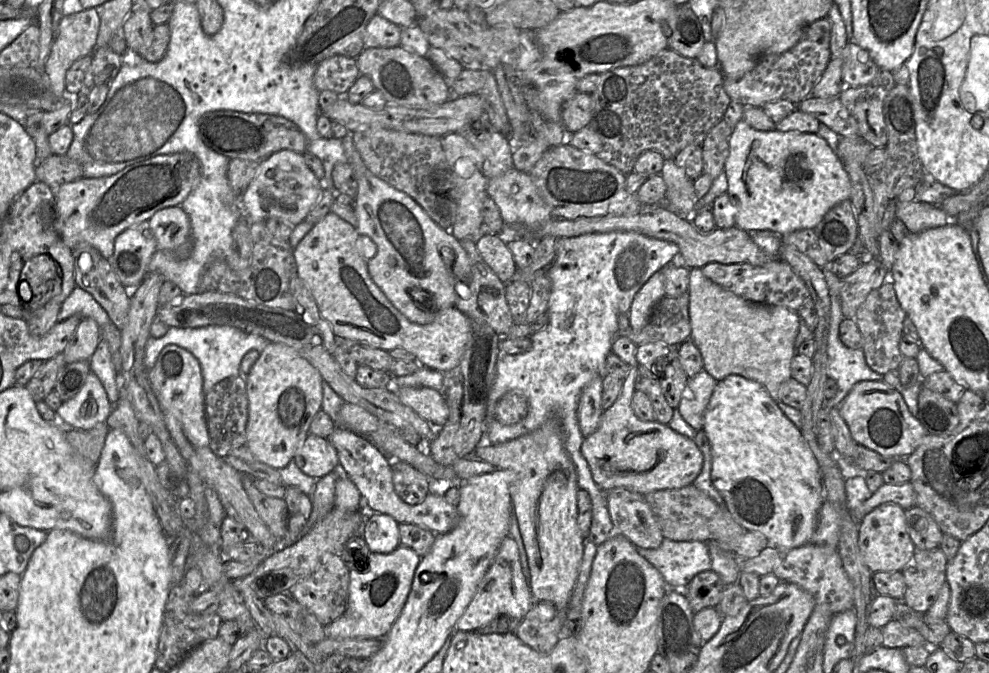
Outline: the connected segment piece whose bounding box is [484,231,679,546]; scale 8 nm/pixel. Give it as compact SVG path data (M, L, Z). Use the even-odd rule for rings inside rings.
M611 231L611 232L596 232L596 233L586 233L581 235L575 235L575 236L565 236L565 237L558 237L556 238L556 254L554 261L552 264L547 268L547 274L551 280L552 283L552 291L548 303L548 313L549 313L549 322L548 324L541 330L538 330L531 334L531 341L532 346L531 349L525 353L518 353L518 354L502 354L501 351L498 355L497 364L496 364L496 376L494 384L491 388L491 392L488 399L488 409L489 409L489 420L485 427L485 442L491 443L491 444L501 444L513 439L516 439L522 435L528 434L539 427L541 427L545 422L547 422L550 419L556 419L560 430L562 432L563 438L564 438L564 447L569 454L572 462L575 465L576 472L577 472L577 483L578 487L580 489L586 490L590 498L592 500L592 524L590 528L590 535L589 539L587 541L593 541L598 546L605 542L608 538L612 537L616 534L616 528L612 522L609 508L608 508L608 500L604 495L604 491L600 489L600 487L596 484L594 481L592 471L590 469L590 466L583 456L582 453L582 443L584 440L584 437L582 435L578 418L577 418L577 407L579 398L581 395L581 392L583 388L598 374L606 372L606 359L608 354L612 350L612 343L615 338L615 336L620 332L619 331L619 325L618 325L618 317L620 314L623 314L627 311L630 312L631 303L633 301L633 298L635 294L638 292L638 290L642 287L642 285L659 269L663 268L667 264L669 264L673 259L679 258L679 247L676 243L653 238L650 236L647 236L640 232L635 231ZM513 391L519 394L522 394L528 401L529 410L527 416L522 419L521 421L514 423L514 424L502 424L499 421L497 421L494 418L495 410L497 407L497 404L499 400L508 392Z

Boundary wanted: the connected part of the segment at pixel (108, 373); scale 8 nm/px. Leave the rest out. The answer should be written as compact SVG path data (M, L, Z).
M100 338L89 362L91 371L93 371L102 382L109 401L112 404L116 404L119 395L116 384L117 372L112 363L109 345L104 338Z

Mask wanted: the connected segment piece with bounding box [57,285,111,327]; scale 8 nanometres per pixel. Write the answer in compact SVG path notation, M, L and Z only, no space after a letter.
M78 285L63 302L57 320L58 322L64 321L74 315L92 318L100 327L111 321L107 311L102 309L92 294Z

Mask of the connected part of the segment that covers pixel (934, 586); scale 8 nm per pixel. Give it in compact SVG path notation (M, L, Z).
M939 547L916 549L909 564L901 571L905 579L902 601L915 612L926 613L946 581L947 562Z

